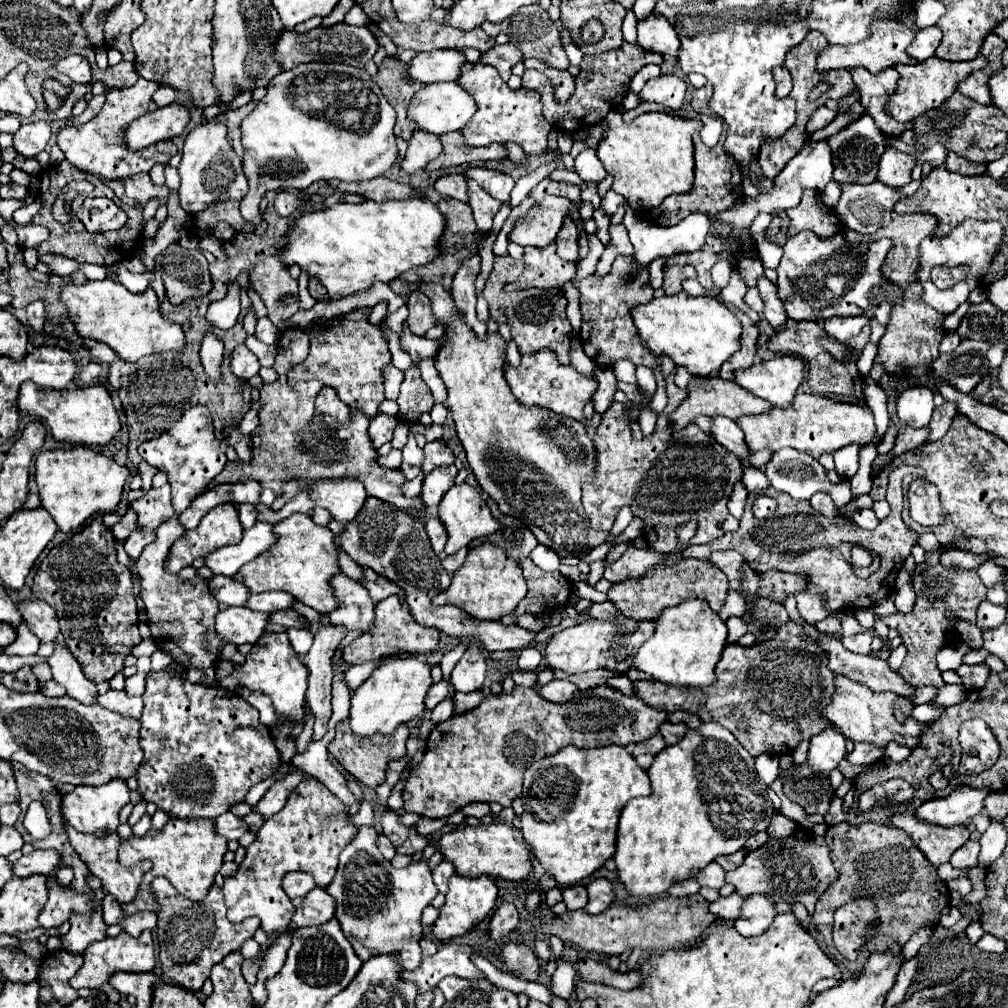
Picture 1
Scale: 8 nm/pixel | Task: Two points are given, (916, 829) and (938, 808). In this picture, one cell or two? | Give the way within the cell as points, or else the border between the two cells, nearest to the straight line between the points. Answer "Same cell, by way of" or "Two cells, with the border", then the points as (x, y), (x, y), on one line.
Two cells, with the border (915, 810), (917, 817), (920, 818), (920, 820), (936, 823), (940, 826), (950, 827), (965, 824), (968, 825)

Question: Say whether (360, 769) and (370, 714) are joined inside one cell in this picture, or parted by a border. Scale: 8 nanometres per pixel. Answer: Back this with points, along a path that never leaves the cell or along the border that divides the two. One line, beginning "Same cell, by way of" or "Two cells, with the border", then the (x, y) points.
Two cells, with the border (349, 717), (352, 732), (363, 737), (370, 737), (379, 733), (392, 735), (395, 734), (395, 731), (403, 723), (406, 723)

